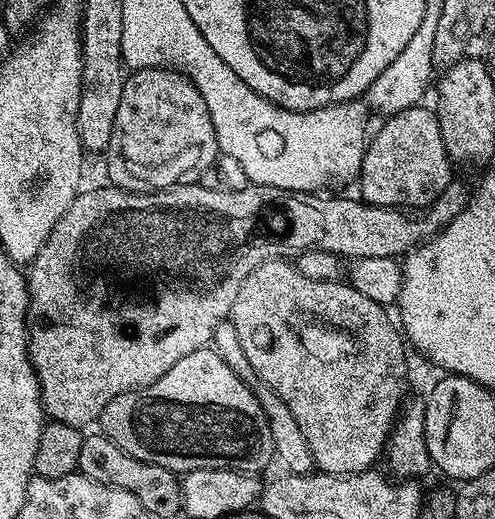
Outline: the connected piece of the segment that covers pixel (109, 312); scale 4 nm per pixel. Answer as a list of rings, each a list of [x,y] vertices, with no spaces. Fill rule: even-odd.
[[[454,178],[434,198],[434,202],[423,209],[419,214],[413,215],[411,211],[398,208],[379,208],[373,204],[366,204],[359,198],[351,200],[348,196],[336,196],[340,194],[313,194],[311,192],[287,192],[274,186],[262,186],[251,182],[245,183],[245,188],[236,188],[233,192],[223,192],[220,188],[207,188],[204,184],[184,184],[177,182],[171,188],[161,188],[159,190],[125,190],[115,186],[108,188],[92,188],[81,191],[76,200],[58,218],[54,230],[50,230],[50,238],[38,250],[38,254],[32,261],[26,272],[28,281],[28,357],[36,371],[36,377],[40,383],[40,401],[44,403],[44,411],[52,420],[62,422],[66,426],[74,426],[83,429],[84,424],[99,421],[102,410],[118,394],[123,392],[132,392],[136,388],[145,388],[174,362],[179,362],[186,358],[186,354],[194,354],[194,350],[206,348],[212,344],[212,334],[216,327],[227,321],[232,315],[234,306],[234,297],[238,295],[238,286],[259,264],[273,258],[288,258],[293,254],[309,252],[310,250],[322,250],[330,252],[335,256],[347,258],[349,261],[356,261],[358,258],[400,258],[405,254],[417,248],[424,241],[437,236],[444,227],[468,205],[470,188],[460,181],[460,178]]]

